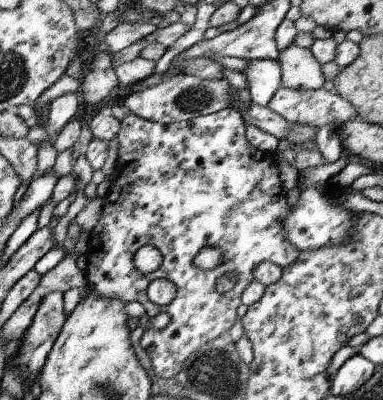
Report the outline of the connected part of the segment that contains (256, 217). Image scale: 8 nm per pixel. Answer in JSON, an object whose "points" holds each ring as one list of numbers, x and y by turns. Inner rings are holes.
{"points":[[231,107,167,125,135,114,121,121,117,135,117,175,109,180,108,190,102,198,102,217,89,232,85,253,86,278,88,285,100,296,109,295,126,304,139,301,150,316,160,312,170,315,165,329,147,330,140,340,141,347,151,357,156,375,165,379,179,374,197,349,220,337,239,320,243,311,241,294,254,280,253,268,262,261,272,261,283,269,292,266,300,255,300,251,286,238,284,219,289,215,290,206,273,153,259,150,249,143,245,138,246,125,242,115],[147,244,159,249,163,262,156,271,143,275,135,269,133,255],[205,246,222,251,223,263,215,269,203,271,197,267,197,255],[233,271,236,272,235,285,229,291,220,292,215,287,216,274],[159,278,169,279,177,288,175,299,168,306,153,305,148,299,149,283]]}

